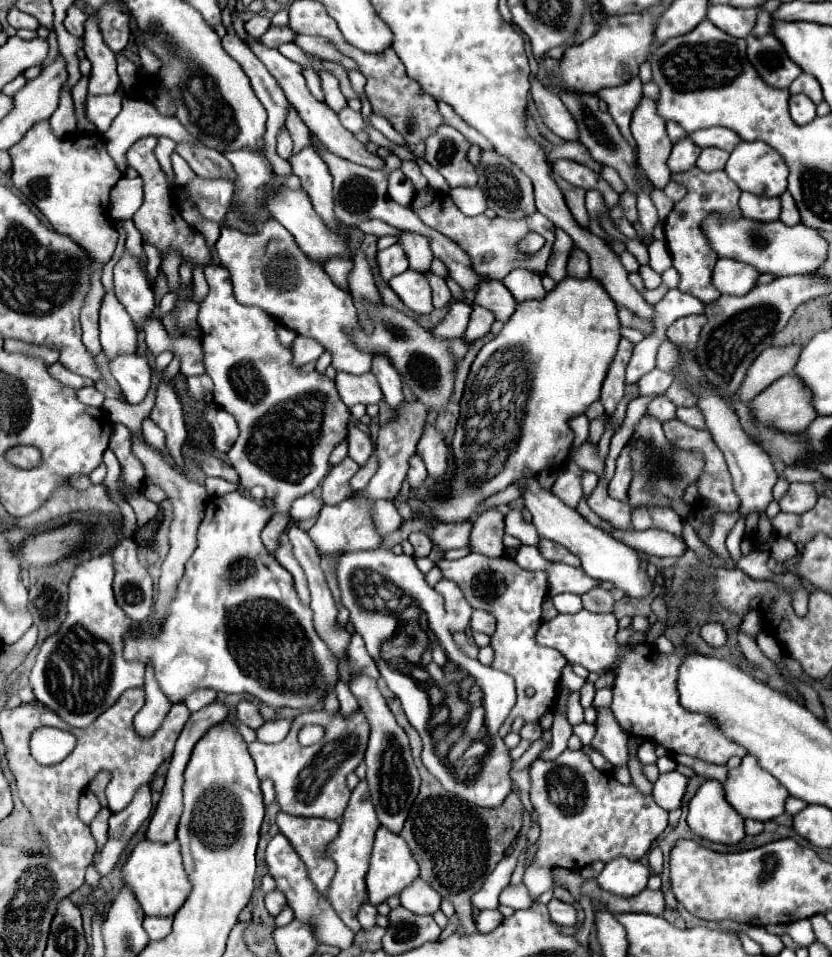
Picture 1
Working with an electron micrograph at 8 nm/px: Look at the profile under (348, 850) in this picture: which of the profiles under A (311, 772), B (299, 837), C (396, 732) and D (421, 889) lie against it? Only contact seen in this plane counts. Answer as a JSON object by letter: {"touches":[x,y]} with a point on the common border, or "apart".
{"A":{"touches":[346,806]},"B":{"touches":[331,857]},"C":{"touches":[372,802]},"D":"apart"}

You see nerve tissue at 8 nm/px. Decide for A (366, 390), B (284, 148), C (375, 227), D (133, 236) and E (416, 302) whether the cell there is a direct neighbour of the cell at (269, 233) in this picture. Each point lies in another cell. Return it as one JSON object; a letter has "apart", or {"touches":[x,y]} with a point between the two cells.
{"A":{"touches":[354,374]},"B":"apart","C":"apart","D":"apart","E":"apart"}

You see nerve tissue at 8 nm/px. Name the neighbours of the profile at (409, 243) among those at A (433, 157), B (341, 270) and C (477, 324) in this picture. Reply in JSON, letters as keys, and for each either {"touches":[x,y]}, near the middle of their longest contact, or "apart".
{"A":"apart","B":"apart","C":"apart"}

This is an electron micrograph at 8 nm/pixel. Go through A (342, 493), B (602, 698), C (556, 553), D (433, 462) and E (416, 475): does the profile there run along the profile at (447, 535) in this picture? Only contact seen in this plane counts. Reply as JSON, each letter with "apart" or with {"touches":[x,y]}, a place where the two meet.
{"A":"apart","B":"apart","C":"apart","D":"apart","E":"apart"}

